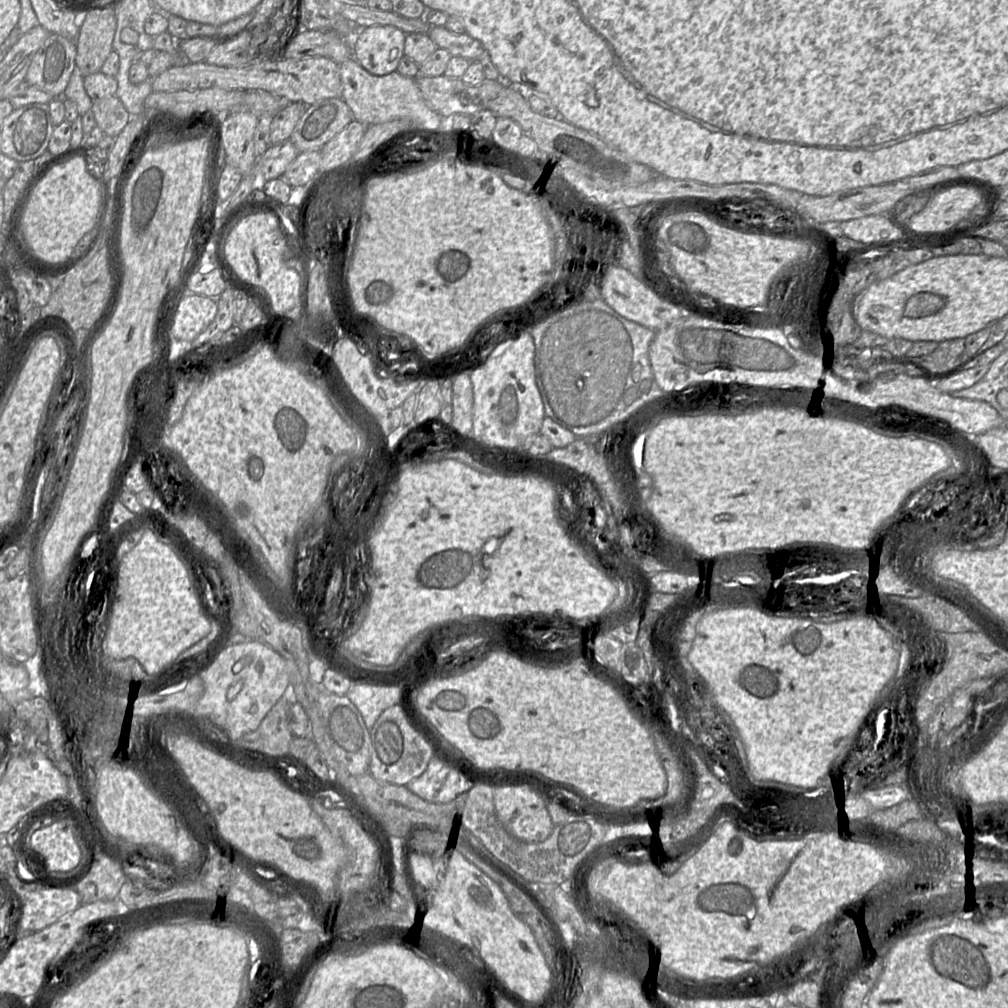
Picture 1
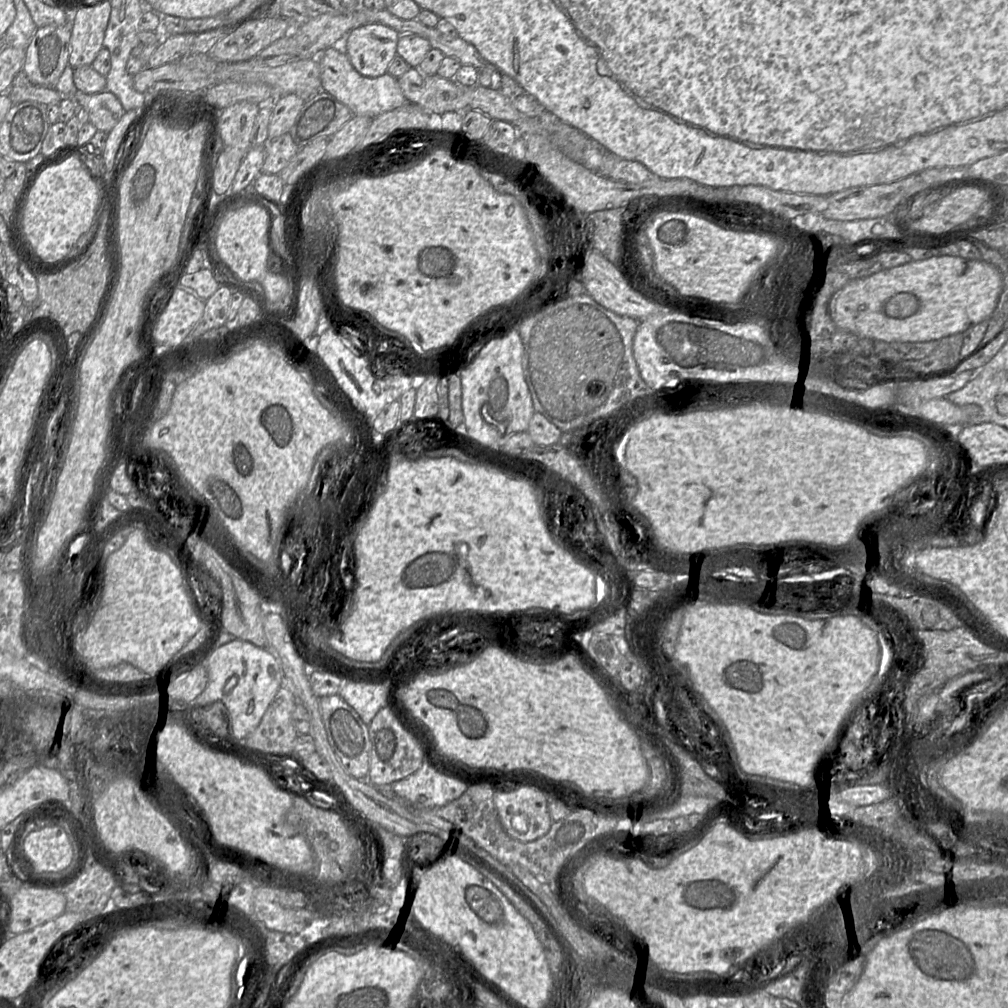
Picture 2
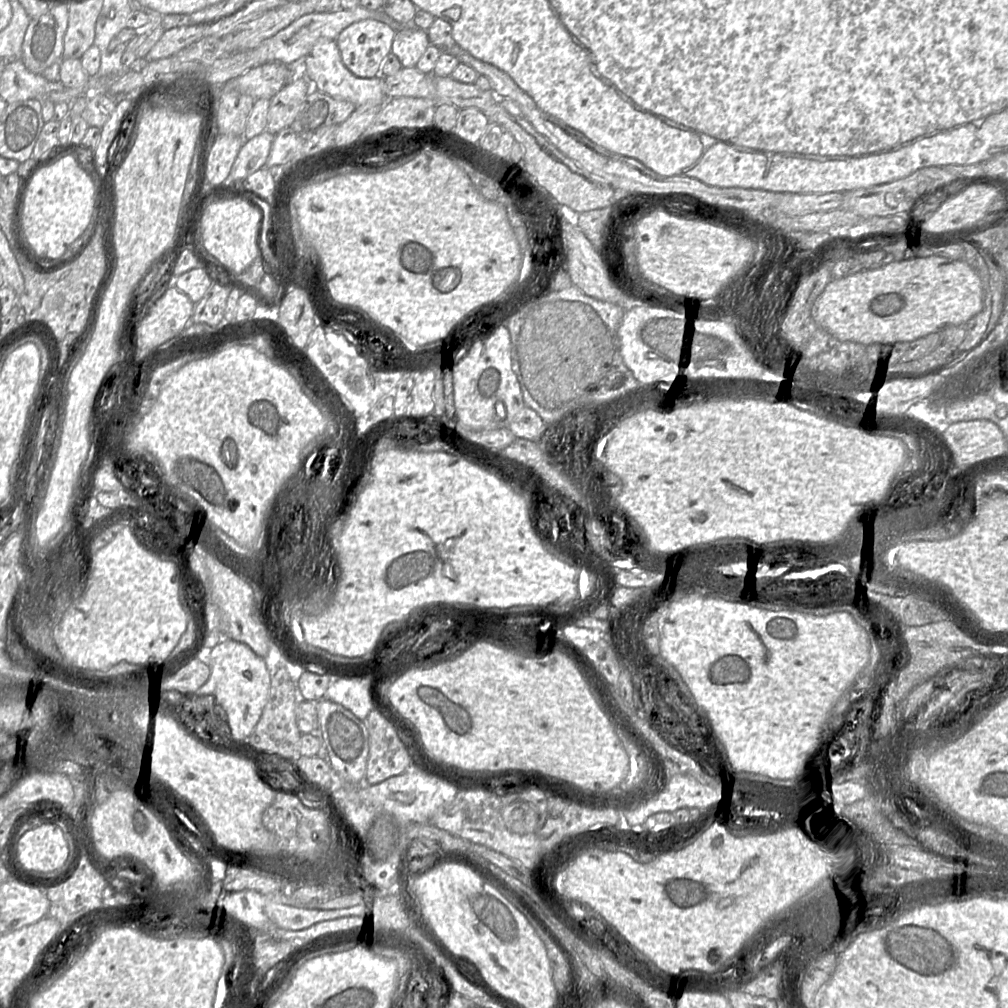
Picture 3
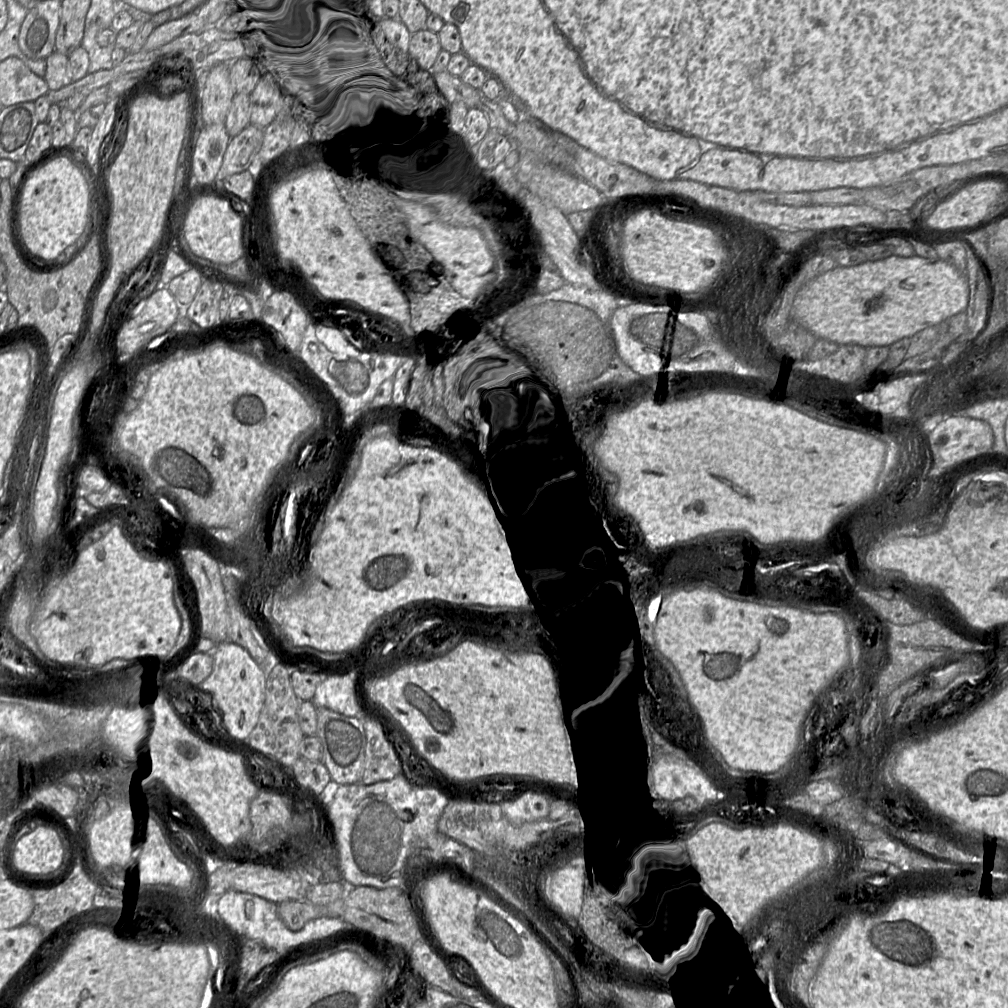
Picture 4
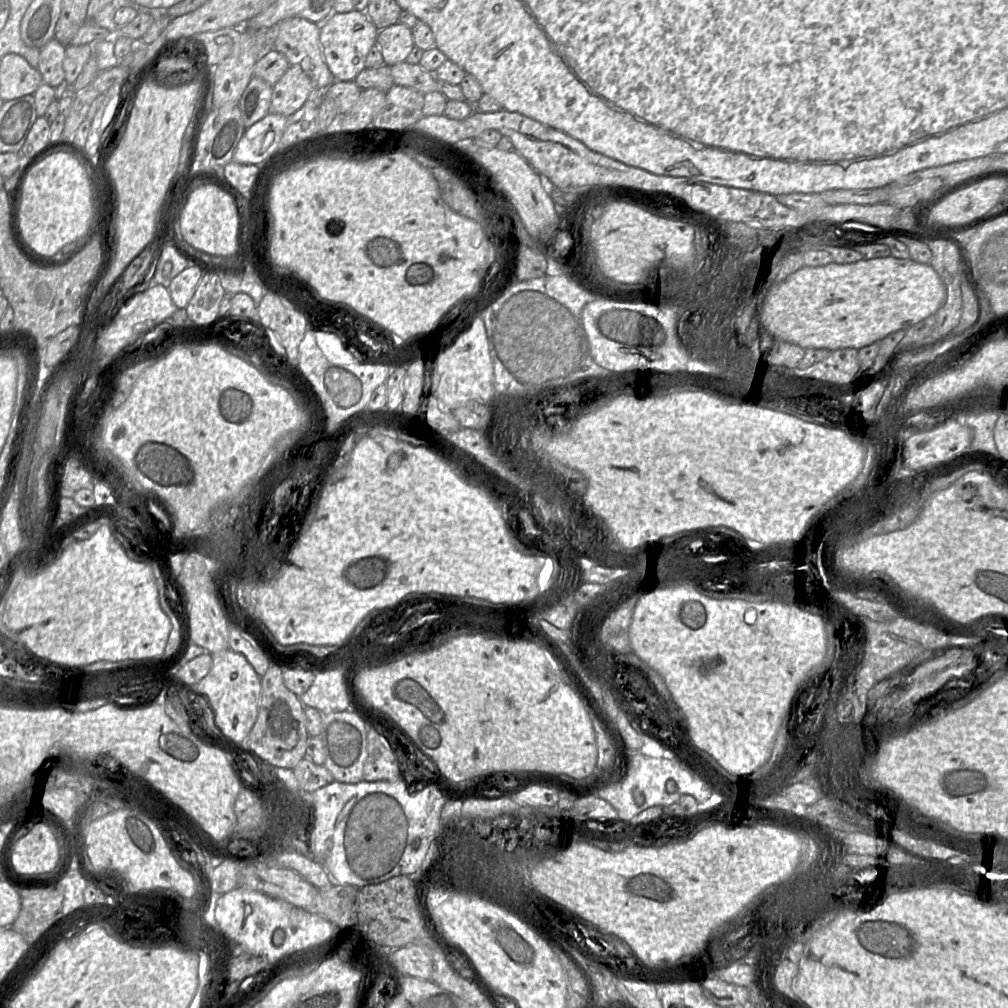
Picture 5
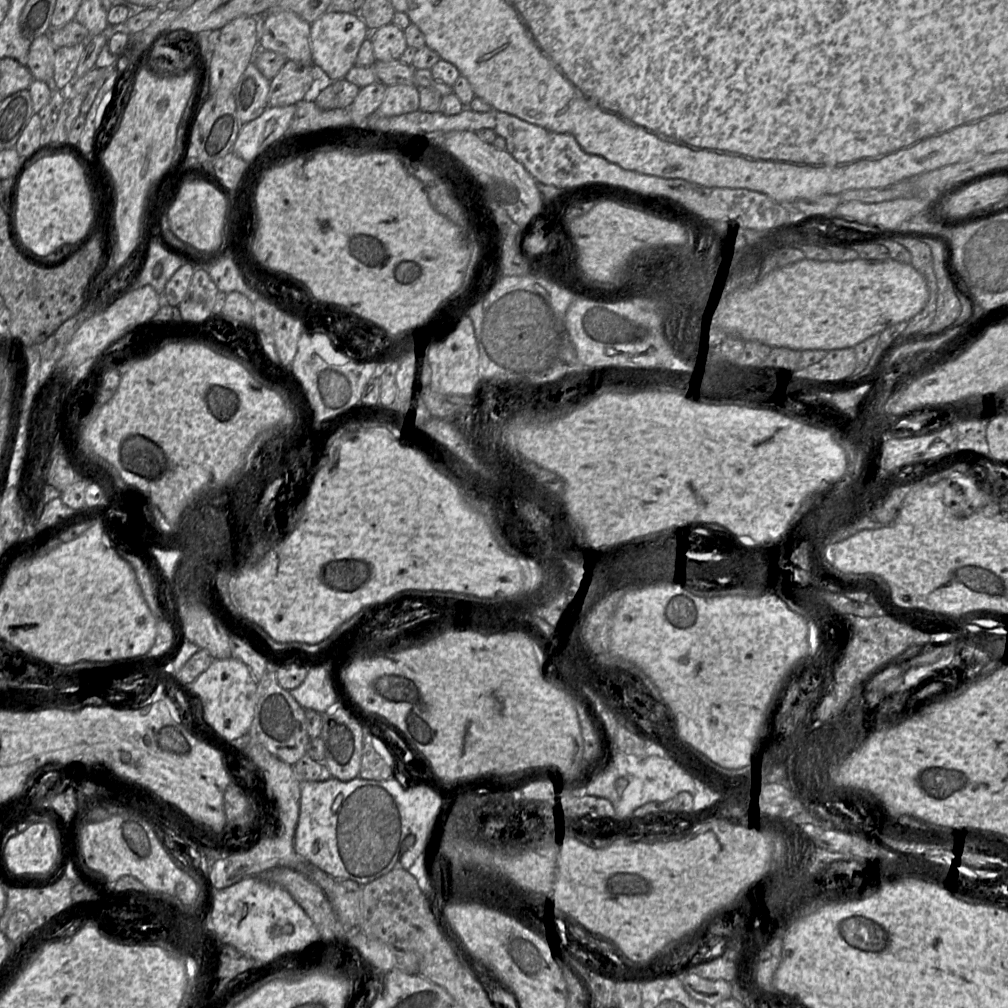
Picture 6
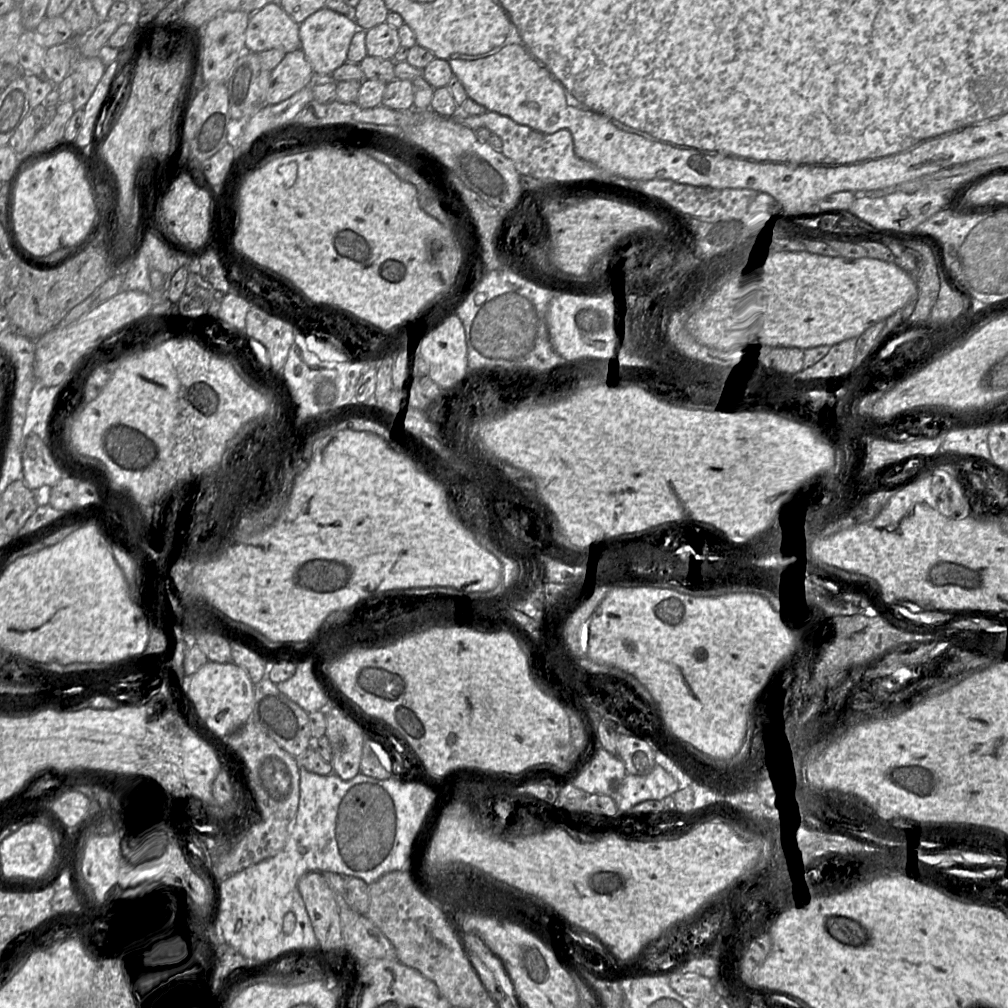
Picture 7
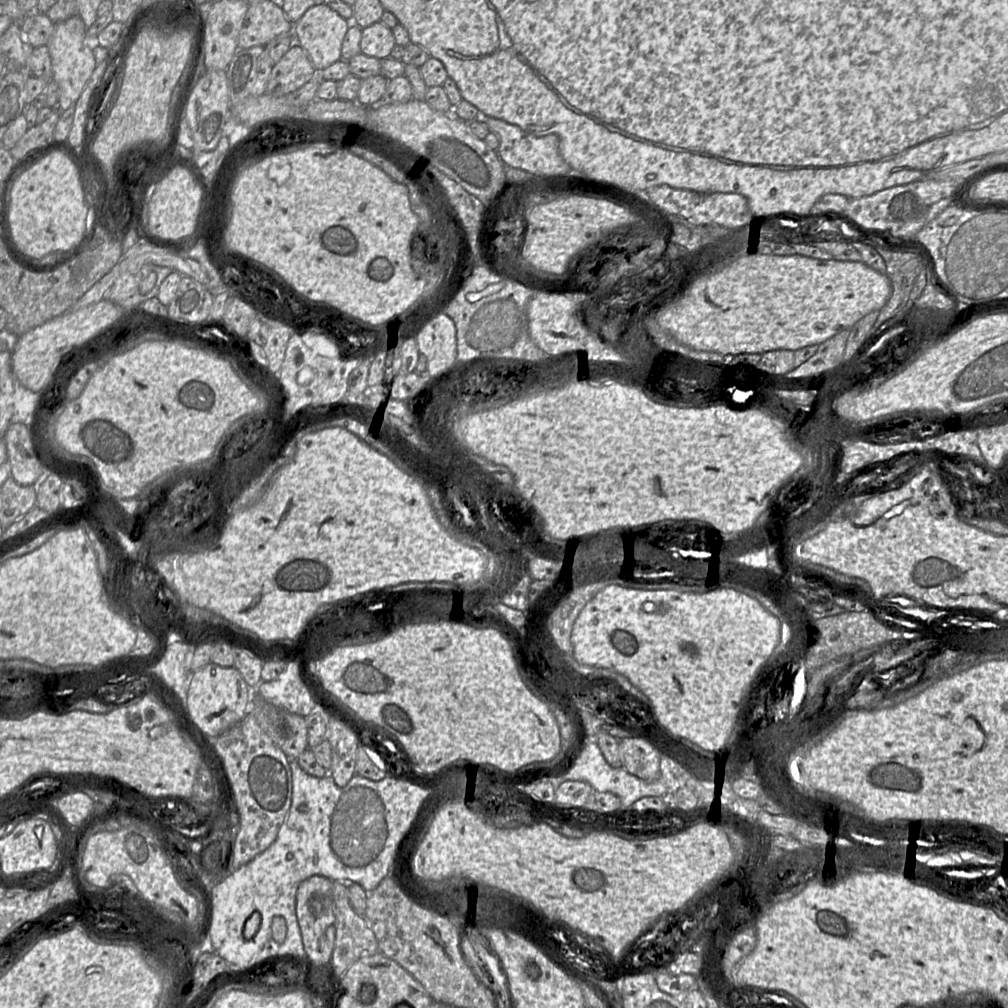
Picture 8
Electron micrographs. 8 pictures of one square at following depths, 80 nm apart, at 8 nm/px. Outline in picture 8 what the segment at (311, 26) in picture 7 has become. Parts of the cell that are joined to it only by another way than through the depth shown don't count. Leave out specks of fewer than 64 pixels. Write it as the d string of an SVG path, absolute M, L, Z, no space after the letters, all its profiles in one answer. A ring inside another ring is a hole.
M327 3L316 5L294 24L293 38L306 51L315 69L322 71L342 60L342 43L351 23Z

